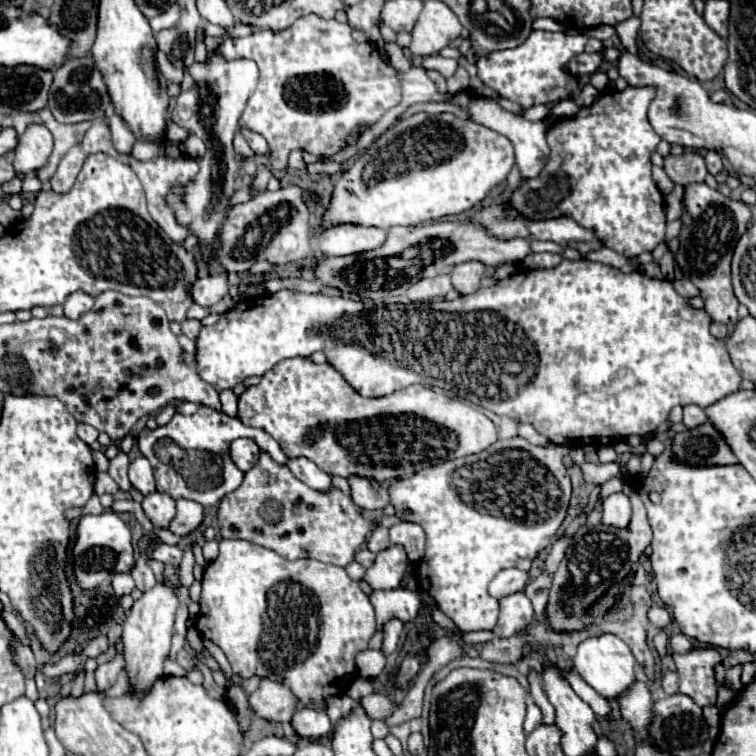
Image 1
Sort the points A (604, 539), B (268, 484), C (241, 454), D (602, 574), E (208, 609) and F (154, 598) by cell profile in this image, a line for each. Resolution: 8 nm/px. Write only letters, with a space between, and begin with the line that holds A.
A D
B
C
E
F

